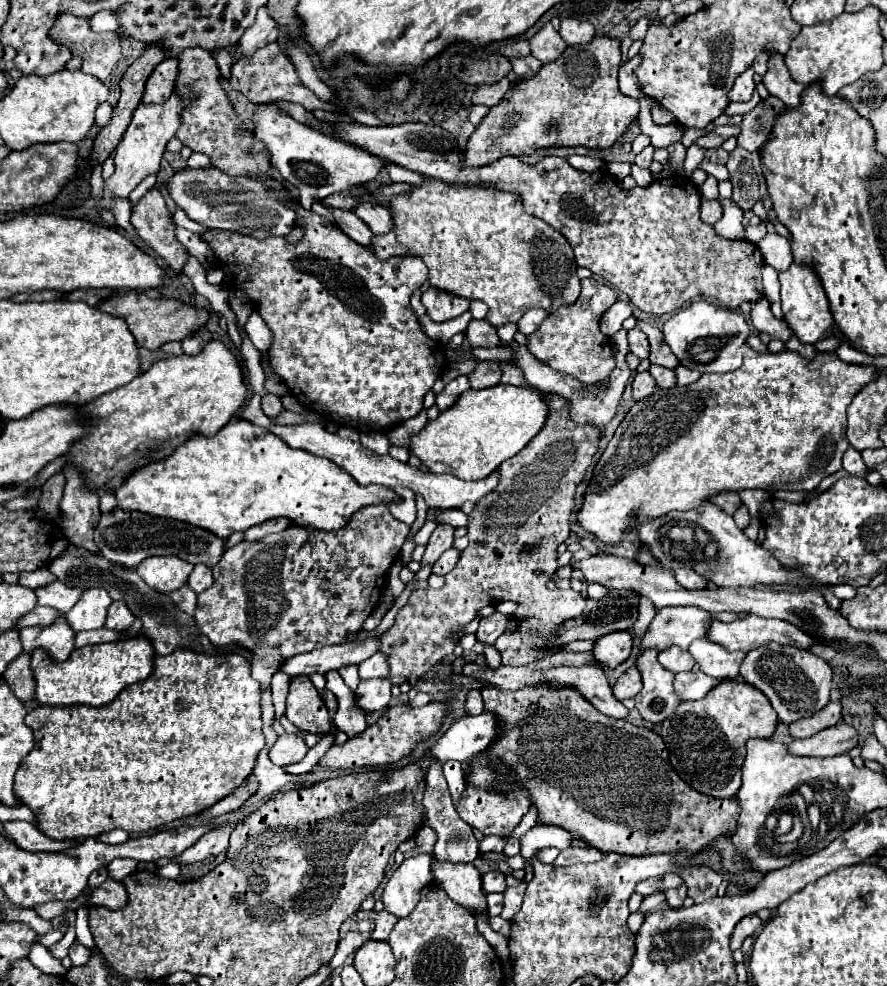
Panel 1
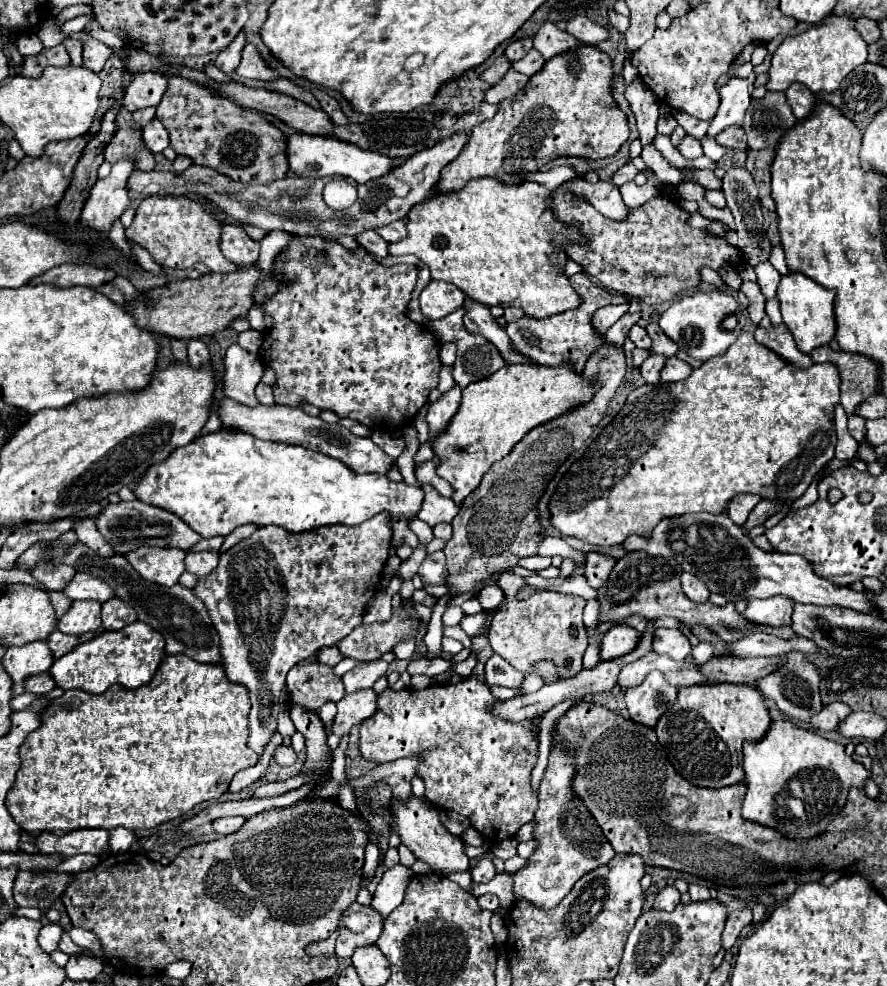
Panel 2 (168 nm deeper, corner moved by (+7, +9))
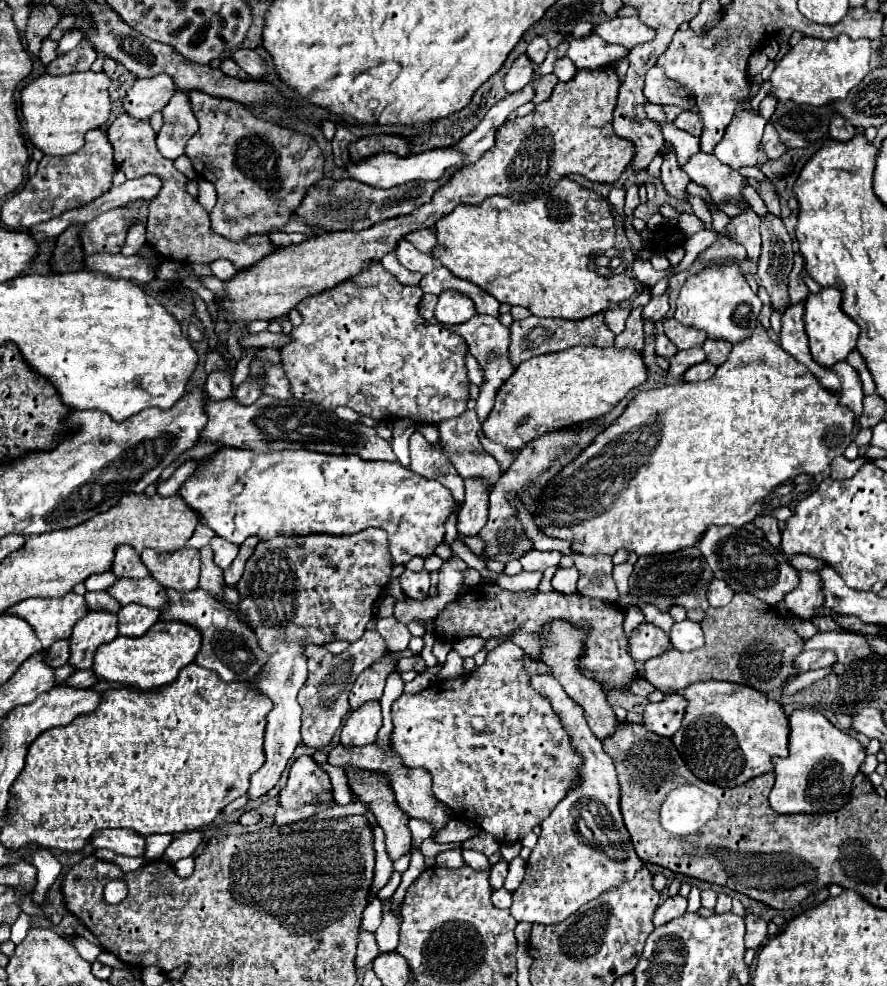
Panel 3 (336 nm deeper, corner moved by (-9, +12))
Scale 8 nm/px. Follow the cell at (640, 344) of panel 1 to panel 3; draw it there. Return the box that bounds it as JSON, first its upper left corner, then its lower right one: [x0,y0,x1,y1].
[656,334,678,358]

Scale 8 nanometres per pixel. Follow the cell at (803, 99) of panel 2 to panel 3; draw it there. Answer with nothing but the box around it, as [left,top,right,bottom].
[830,116,856,142]

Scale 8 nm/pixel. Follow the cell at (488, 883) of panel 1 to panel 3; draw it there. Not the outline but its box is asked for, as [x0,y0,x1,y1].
[490,860,508,890]

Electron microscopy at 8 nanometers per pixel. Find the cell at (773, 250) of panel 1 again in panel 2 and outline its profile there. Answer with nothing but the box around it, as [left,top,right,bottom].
[770,245,788,275]

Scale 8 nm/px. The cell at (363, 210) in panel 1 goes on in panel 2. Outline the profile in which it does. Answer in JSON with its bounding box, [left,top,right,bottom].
[376,219,406,243]

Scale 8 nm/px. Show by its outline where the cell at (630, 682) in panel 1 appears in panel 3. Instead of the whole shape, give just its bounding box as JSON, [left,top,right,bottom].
[644,592,804,698]

